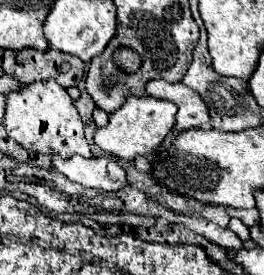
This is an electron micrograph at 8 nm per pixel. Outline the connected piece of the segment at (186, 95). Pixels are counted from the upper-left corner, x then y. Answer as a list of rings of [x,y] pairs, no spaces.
[[[153,79],[145,83],[145,91],[151,97],[173,101],[179,107],[177,125],[173,131],[175,135],[193,127],[209,127],[211,117],[207,105],[203,103],[197,91],[185,87],[183,83],[167,83],[163,79]]]

